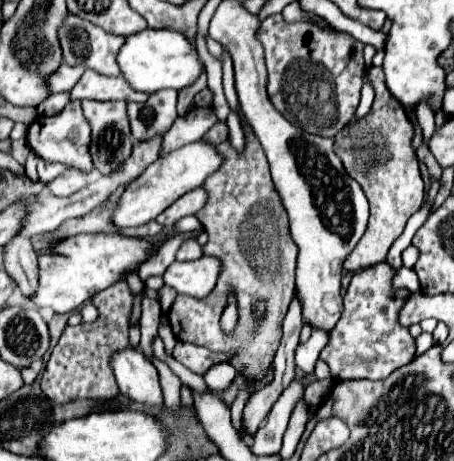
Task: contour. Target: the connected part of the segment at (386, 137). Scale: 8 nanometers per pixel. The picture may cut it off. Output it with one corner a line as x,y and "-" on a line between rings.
372,68
370,80
376,90
374,104
370,112
348,126
344,126
334,136
334,150
348,170
350,178
354,178
368,202
370,202
370,222
362,240
354,248
352,256
352,272
374,266
382,262
392,246
392,242
404,232
408,218
418,212
424,204
424,180
420,176
420,166
416,152
412,148
414,126
404,110
404,106
386,90
384,70

